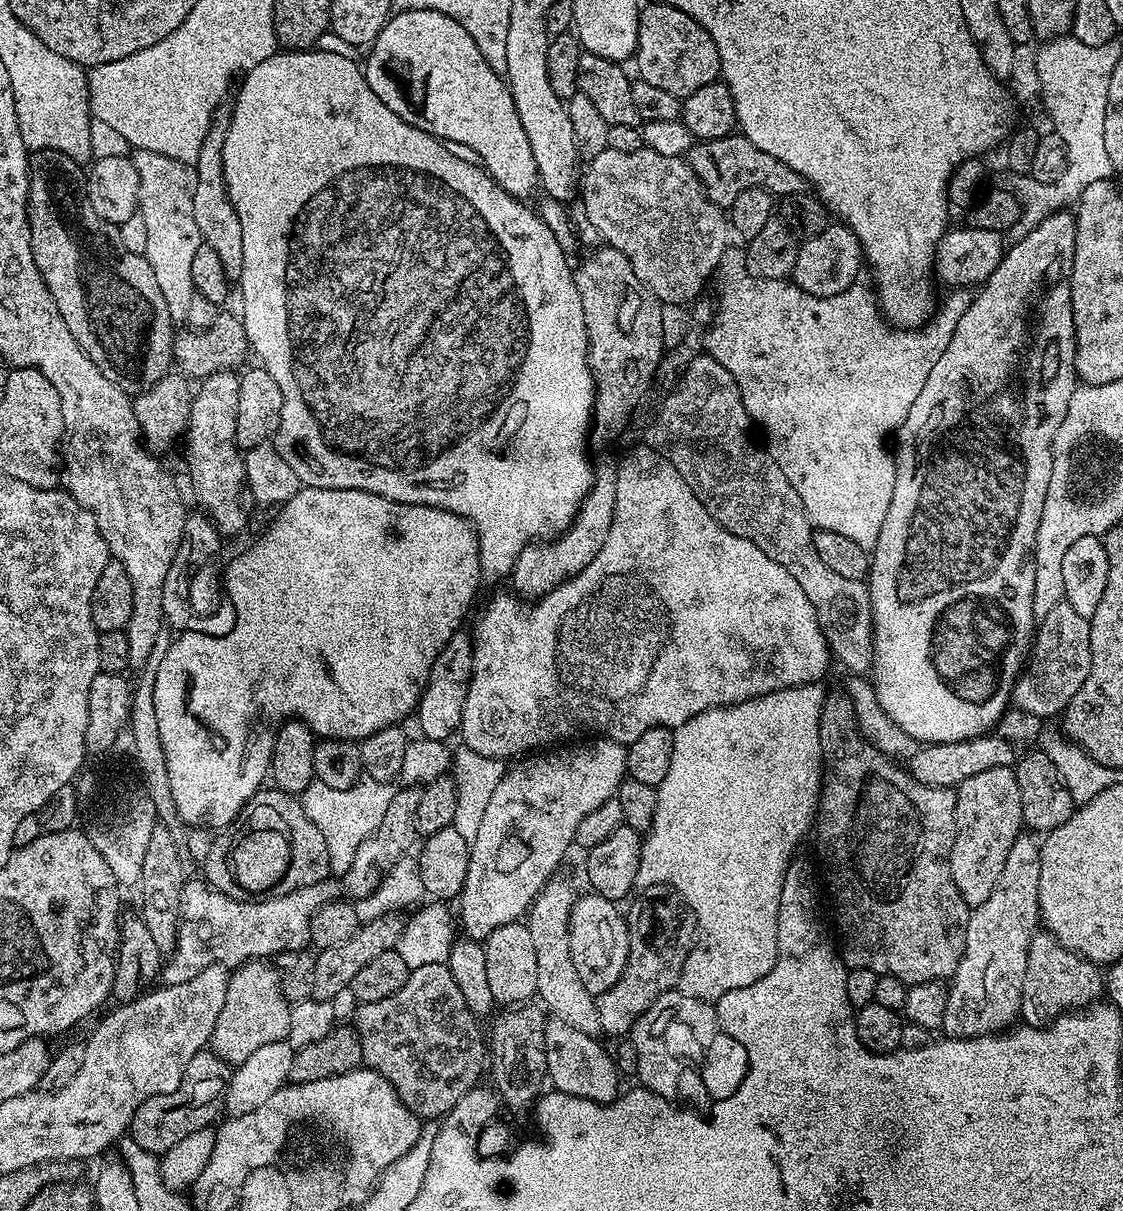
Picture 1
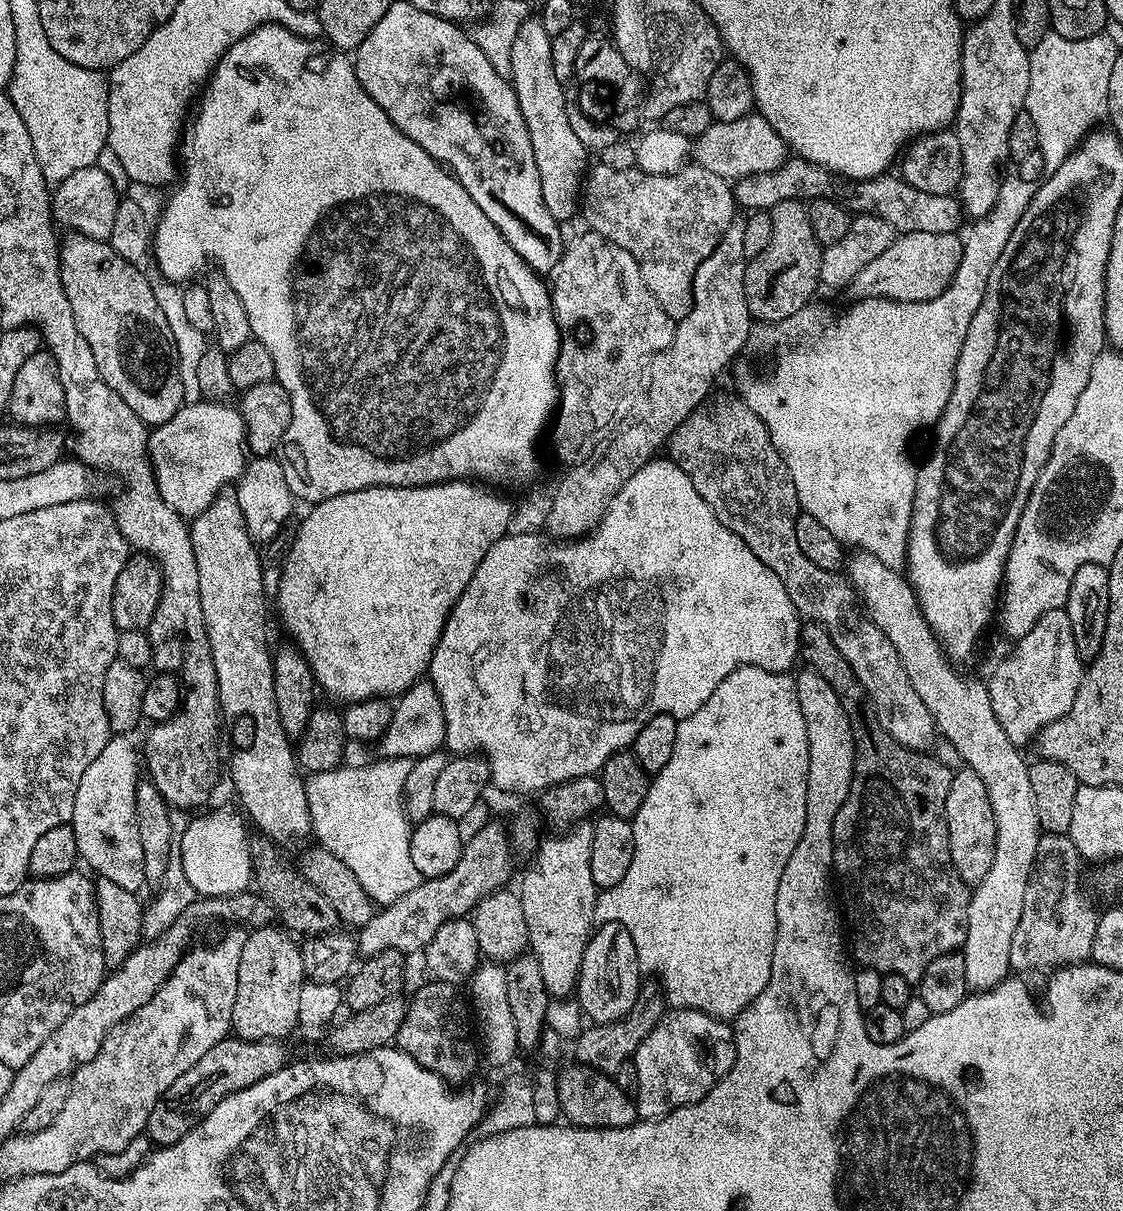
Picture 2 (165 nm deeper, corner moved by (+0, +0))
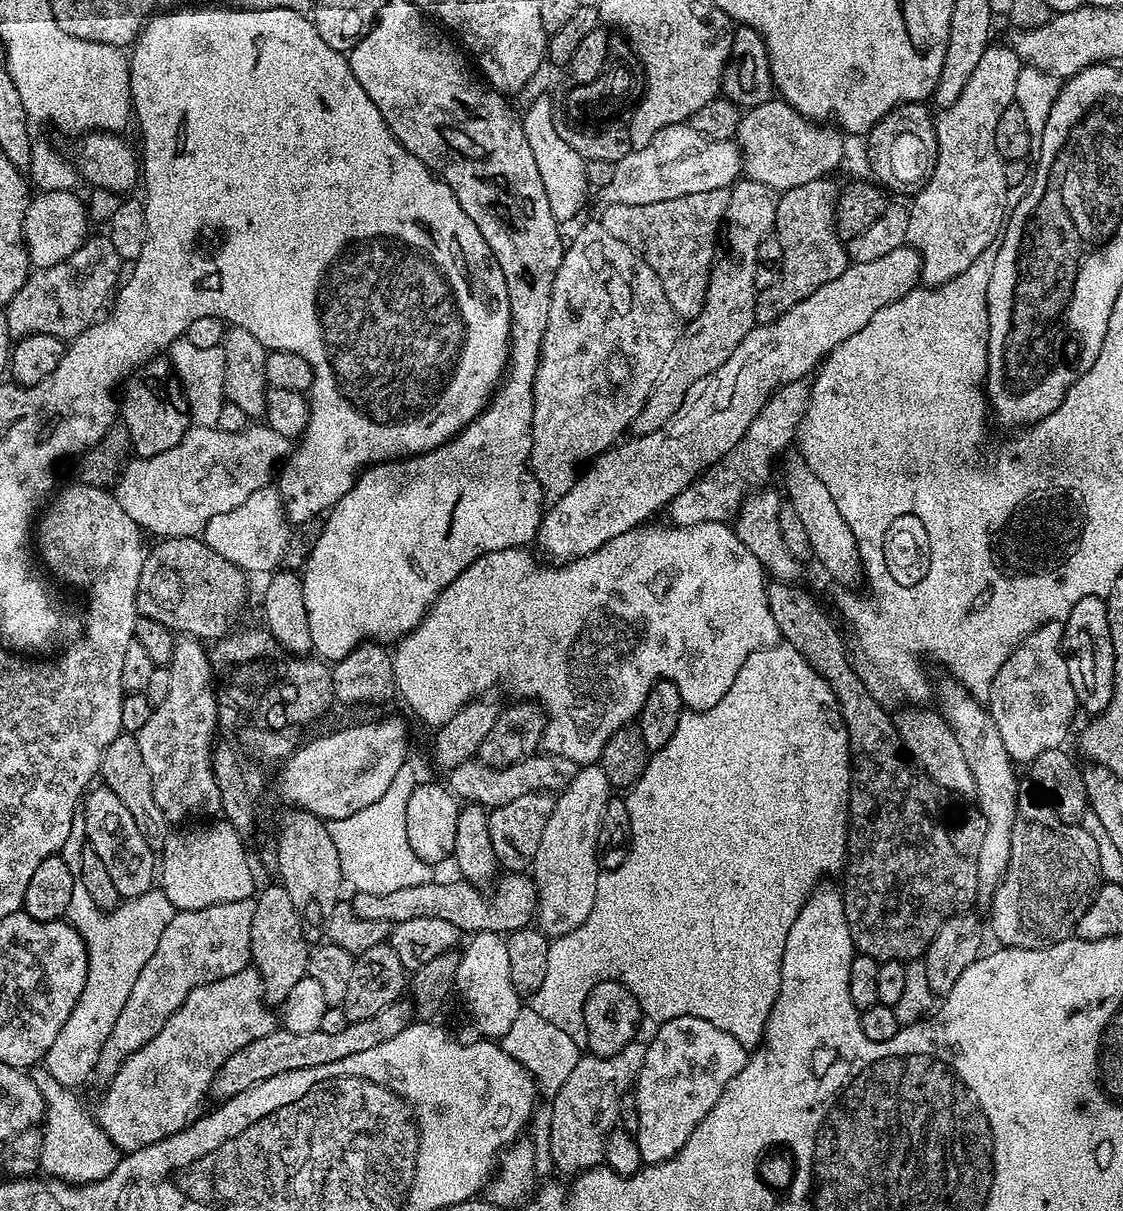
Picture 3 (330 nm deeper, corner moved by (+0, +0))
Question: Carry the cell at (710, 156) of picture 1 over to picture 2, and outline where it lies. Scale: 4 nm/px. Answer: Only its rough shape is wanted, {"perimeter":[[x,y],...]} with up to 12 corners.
{"perimeter":[[799,158],[735,181],[737,205],[839,200],[897,234],[961,231],[955,195],[896,174],[848,183]]}

